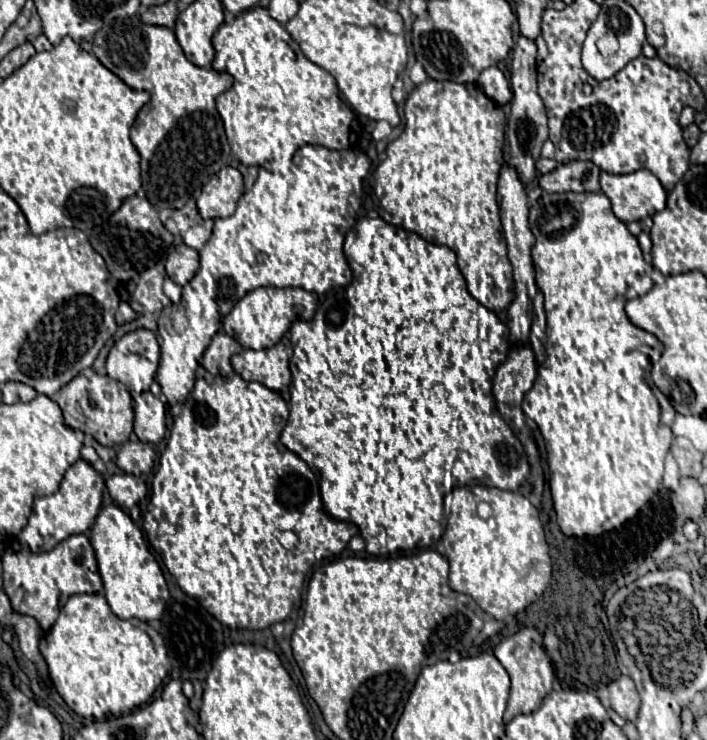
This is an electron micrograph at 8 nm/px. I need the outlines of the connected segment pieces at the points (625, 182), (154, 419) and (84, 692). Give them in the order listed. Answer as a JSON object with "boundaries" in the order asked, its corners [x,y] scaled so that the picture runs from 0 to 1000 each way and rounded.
{"boundaries":[[[[914,228],[891,236],[866,236],[851,231],[849,253],[863,269],[868,291],[883,301],[905,299],[942,280],[939,253]]],[[[212,528],[190,534],[190,585],[204,599],[223,599],[235,585],[232,545]]],[[[139,801],[102,804],[96,809],[76,847],[57,861],[57,882],[68,896],[71,918],[79,934],[93,947],[93,953],[117,970],[139,970],[153,965],[170,968],[207,951],[240,907],[226,855],[207,839],[170,836],[158,828],[150,807]]]]}

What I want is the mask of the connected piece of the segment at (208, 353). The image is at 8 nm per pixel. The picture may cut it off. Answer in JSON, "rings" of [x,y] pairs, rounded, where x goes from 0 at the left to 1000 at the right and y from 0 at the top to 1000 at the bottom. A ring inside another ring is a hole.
{"rings":[[[308,447],[294,472],[289,474],[283,493],[300,507],[322,507],[328,501],[325,482],[337,474],[342,474],[342,469],[334,464],[334,458],[328,458],[317,447]]]}

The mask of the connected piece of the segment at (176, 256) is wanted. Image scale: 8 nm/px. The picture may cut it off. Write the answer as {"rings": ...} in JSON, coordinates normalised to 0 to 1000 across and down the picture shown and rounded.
{"rings":[[[266,331],[243,334],[236,346],[233,365],[246,382],[263,385],[280,366],[280,339],[269,336]]]}

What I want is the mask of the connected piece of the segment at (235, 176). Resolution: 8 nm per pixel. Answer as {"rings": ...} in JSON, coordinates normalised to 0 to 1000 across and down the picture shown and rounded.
{"rings":[[[317,226],[286,253],[286,261],[277,270],[280,288],[286,291],[286,296],[325,293],[342,258],[345,247],[339,231],[331,226]]]}

